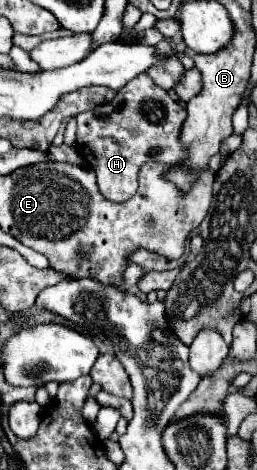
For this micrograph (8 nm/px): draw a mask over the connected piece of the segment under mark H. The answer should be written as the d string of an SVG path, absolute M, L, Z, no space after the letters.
M138 75L118 91L118 101L76 115L76 151L94 169L100 193L116 203L130 199L138 189L138 171L144 163L184 163L188 151L180 143L186 109L178 105L148 75Z

